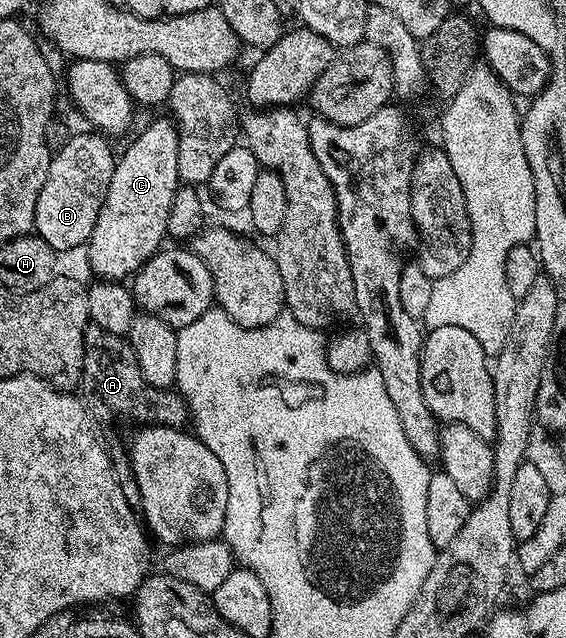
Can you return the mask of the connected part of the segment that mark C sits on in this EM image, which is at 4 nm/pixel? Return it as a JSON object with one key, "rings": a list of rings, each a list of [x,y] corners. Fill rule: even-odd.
{"rings":[[[165,117],[147,124],[113,164],[111,185],[107,185],[107,197],[87,244],[89,267],[94,276],[114,281],[132,277],[152,255],[162,250],[161,242],[167,239],[167,217],[180,177],[176,122]]]}

